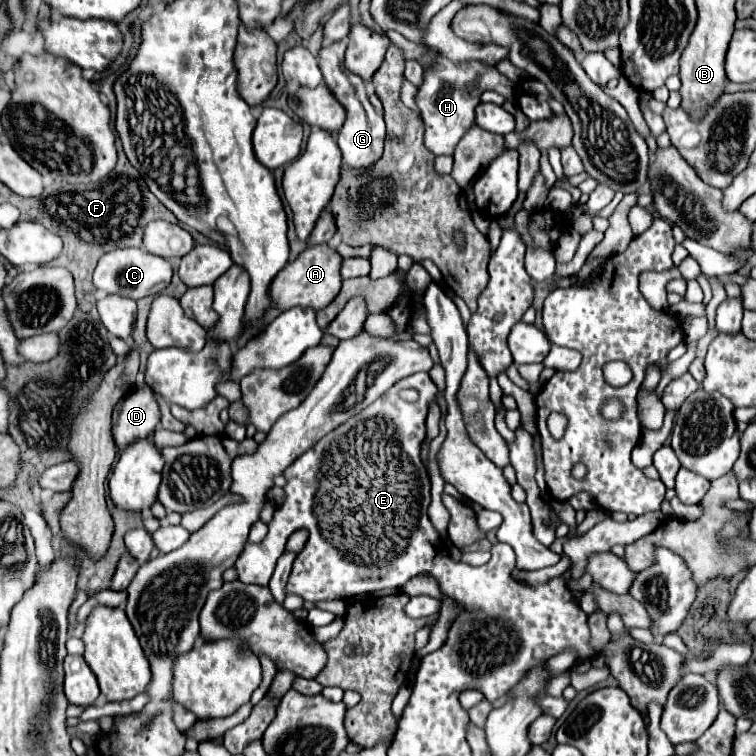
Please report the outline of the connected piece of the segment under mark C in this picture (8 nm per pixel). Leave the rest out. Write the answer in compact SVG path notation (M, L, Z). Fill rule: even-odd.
M117 248L113 252L107 252L101 256L95 272L93 272L93 284L103 294L121 294L133 300L139 300L149 294L157 294L171 282L173 270L169 260L149 254L141 248Z

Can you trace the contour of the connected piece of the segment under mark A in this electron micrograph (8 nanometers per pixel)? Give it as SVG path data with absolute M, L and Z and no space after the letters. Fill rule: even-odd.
M327 244L321 246L309 246L305 252L299 254L295 262L289 262L271 282L269 286L269 300L271 308L285 312L287 308L293 306L303 306L303 308L313 308L313 310L323 310L333 302L333 298L341 290L341 256L331 250Z

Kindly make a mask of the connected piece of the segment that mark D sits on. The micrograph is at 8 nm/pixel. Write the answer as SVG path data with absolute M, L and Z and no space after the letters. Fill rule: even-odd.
M149 386L135 388L113 410L111 434L119 454L137 440L149 438L161 420L155 394Z

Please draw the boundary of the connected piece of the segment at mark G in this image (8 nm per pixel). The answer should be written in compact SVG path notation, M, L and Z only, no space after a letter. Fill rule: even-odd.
M347 40L323 46L319 52L319 66L321 66L327 88L333 92L337 102L341 102L341 106L345 106L345 112L347 112L345 124L341 126L339 136L337 136L337 144L343 154L343 164L357 170L357 168L371 166L381 156L383 140L385 140L385 122L383 122L383 116L379 116L375 112L375 108L371 106L371 102L367 100L365 82L359 76L349 74L349 70L345 70L345 66L343 66L345 48L347 48Z

